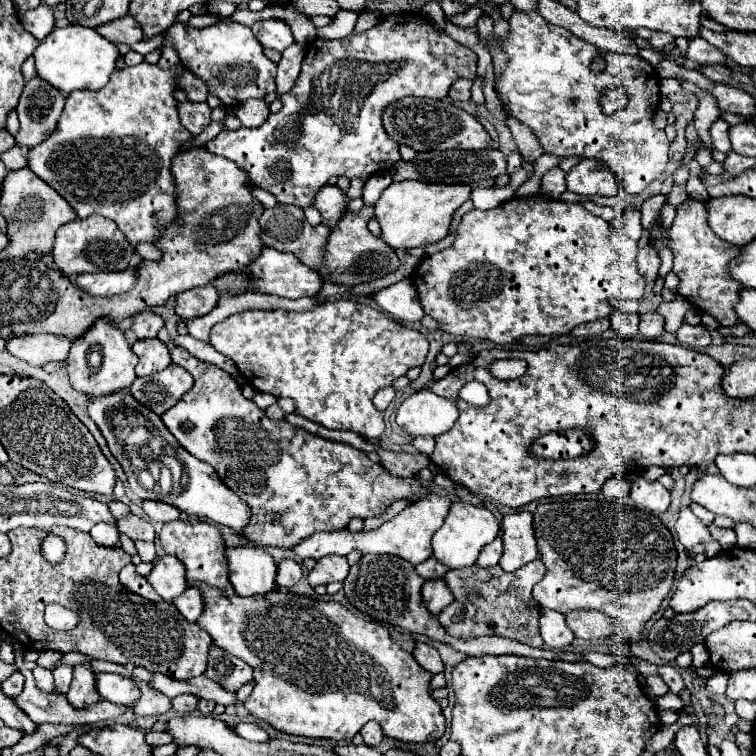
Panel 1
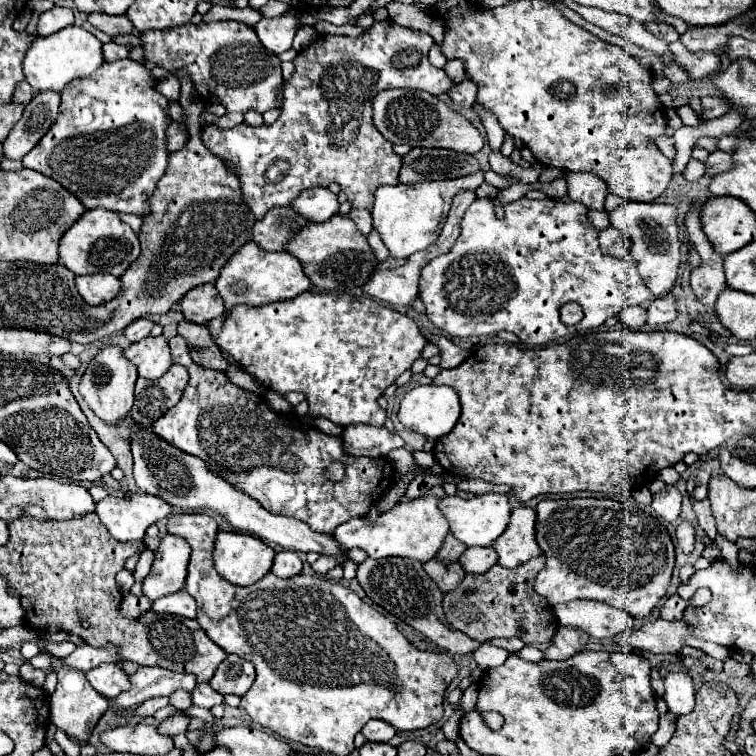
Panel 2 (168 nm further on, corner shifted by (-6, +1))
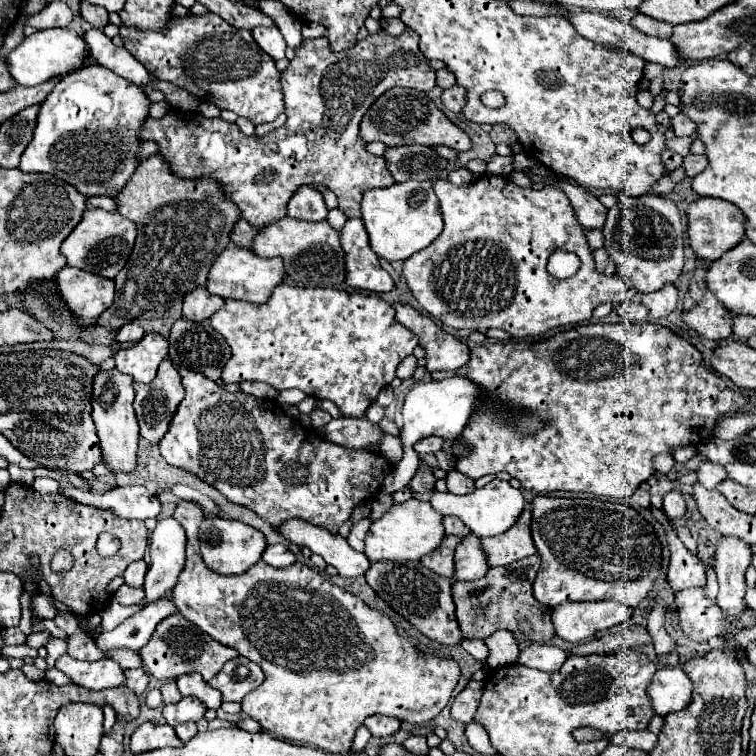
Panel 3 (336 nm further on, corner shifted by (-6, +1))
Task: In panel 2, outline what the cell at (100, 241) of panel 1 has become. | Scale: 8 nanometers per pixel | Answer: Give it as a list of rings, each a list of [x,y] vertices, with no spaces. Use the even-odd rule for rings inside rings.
[[[90,209],[86,211],[60,239],[60,263],[68,267],[74,275],[92,275],[92,273],[112,273],[120,277],[130,263],[140,255],[140,243],[134,231],[120,221],[114,211],[108,209]]]

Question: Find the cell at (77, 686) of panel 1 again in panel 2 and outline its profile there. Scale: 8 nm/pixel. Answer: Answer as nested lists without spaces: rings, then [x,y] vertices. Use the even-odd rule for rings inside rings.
[[[58,669],[56,691],[50,697],[50,715],[52,715],[52,723],[56,727],[60,727],[68,737],[78,739],[78,741],[86,741],[88,735],[92,733],[96,721],[102,717],[102,713],[108,707],[110,707],[110,701],[90,687],[90,683],[84,677],[84,673]]]

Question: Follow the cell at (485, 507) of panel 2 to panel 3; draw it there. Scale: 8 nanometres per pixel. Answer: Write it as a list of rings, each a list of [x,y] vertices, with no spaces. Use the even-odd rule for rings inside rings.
[[[494,479],[488,485],[476,489],[474,493],[470,493],[470,495],[454,495],[454,493],[448,493],[448,491],[444,491],[444,493],[434,491],[430,503],[442,515],[460,517],[470,527],[470,531],[474,535],[478,535],[478,537],[494,537],[494,535],[500,535],[500,533],[508,531],[516,523],[516,519],[520,517],[520,513],[524,509],[526,499],[524,499],[520,489],[514,489],[506,481]]]

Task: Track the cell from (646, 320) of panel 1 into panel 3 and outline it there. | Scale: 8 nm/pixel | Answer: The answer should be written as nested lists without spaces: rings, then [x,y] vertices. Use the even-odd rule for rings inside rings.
[[[666,285],[662,287],[662,291],[642,295],[642,303],[650,309],[654,321],[666,317],[676,307],[676,301],[678,301],[678,289],[674,285]]]

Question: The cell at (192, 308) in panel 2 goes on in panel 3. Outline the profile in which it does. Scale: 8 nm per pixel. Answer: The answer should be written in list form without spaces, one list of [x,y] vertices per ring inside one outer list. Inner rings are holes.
[[[196,287],[196,291],[190,291],[184,299],[184,317],[202,323],[210,319],[222,305],[224,305],[222,297],[208,293],[206,287]]]

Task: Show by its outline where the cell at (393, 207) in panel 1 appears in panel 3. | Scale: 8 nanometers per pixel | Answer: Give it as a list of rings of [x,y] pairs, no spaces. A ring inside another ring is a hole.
[[[404,181],[386,189],[370,189],[362,195],[360,211],[372,251],[390,263],[406,261],[426,249],[442,233],[440,203],[430,181]]]

